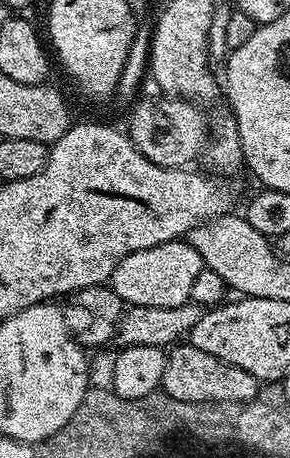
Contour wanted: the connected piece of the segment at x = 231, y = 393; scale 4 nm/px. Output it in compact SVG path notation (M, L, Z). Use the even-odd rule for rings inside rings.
M176 345L167 352L166 369L160 382L164 394L174 397L174 401L187 403L245 403L260 392L261 380L254 378L246 369L230 365L214 353L202 353L190 345Z

